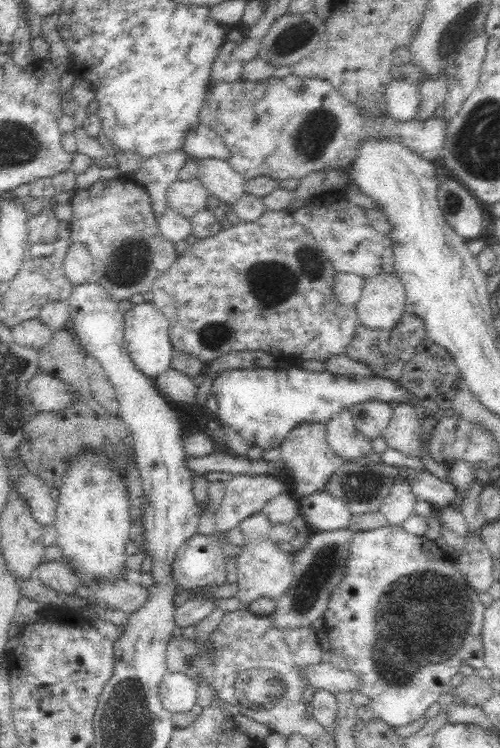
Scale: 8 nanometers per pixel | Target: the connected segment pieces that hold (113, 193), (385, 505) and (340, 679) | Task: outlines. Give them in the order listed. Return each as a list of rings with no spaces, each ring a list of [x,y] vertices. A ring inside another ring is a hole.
[[[126,174],[112,180],[101,179],[86,189],[74,190],[69,203],[72,206],[72,217],[69,219],[70,243],[82,242],[88,245],[95,268],[94,279],[114,300],[119,302],[129,299],[133,294],[144,294],[151,290],[154,279],[164,274],[177,259],[174,243],[161,235],[148,193]]]
[[[398,477],[391,486],[390,492],[381,502],[379,512],[384,514],[390,527],[402,526],[402,522],[414,514],[417,502],[414,491],[406,477]]]
[[[332,663],[309,664],[301,668],[301,673],[308,686],[326,689],[334,693],[334,696],[342,691],[359,692],[357,676],[348,669],[334,668]]]

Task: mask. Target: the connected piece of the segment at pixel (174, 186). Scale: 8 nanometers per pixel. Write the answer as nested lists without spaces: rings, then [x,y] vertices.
[[[198,178],[178,180],[172,183],[166,191],[167,208],[190,218],[200,209],[206,208],[209,195],[206,187]]]

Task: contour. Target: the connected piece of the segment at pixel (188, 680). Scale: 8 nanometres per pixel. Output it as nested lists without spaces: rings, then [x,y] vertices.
[[[167,671],[159,686],[160,700],[164,709],[172,714],[189,713],[196,704],[196,685],[196,681],[184,673]]]

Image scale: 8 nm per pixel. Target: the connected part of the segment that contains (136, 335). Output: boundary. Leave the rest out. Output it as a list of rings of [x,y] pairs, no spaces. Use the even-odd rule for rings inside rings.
[[[143,301],[135,304],[125,313],[123,337],[132,362],[149,379],[156,378],[160,372],[170,370],[174,350],[169,337],[169,324],[167,318],[156,309],[154,303]]]

